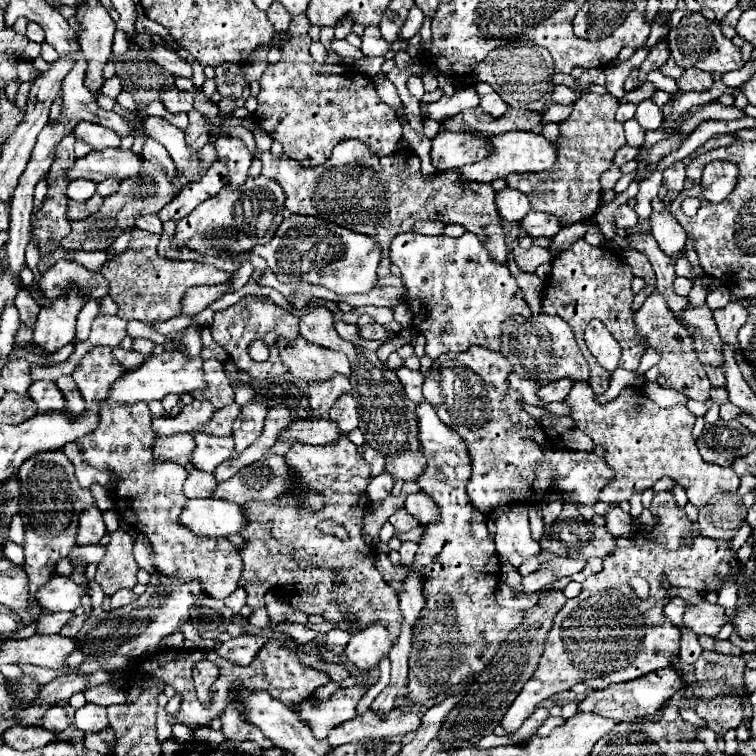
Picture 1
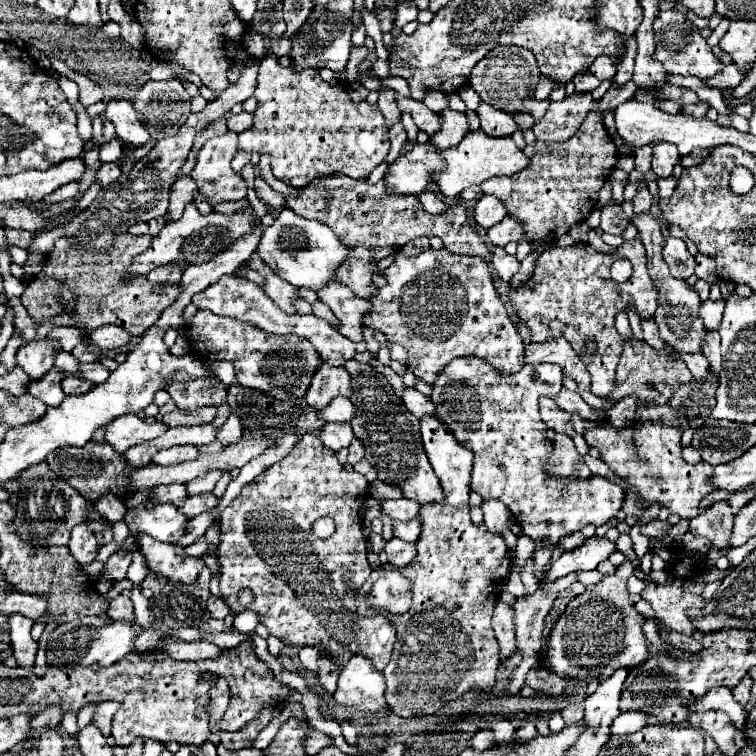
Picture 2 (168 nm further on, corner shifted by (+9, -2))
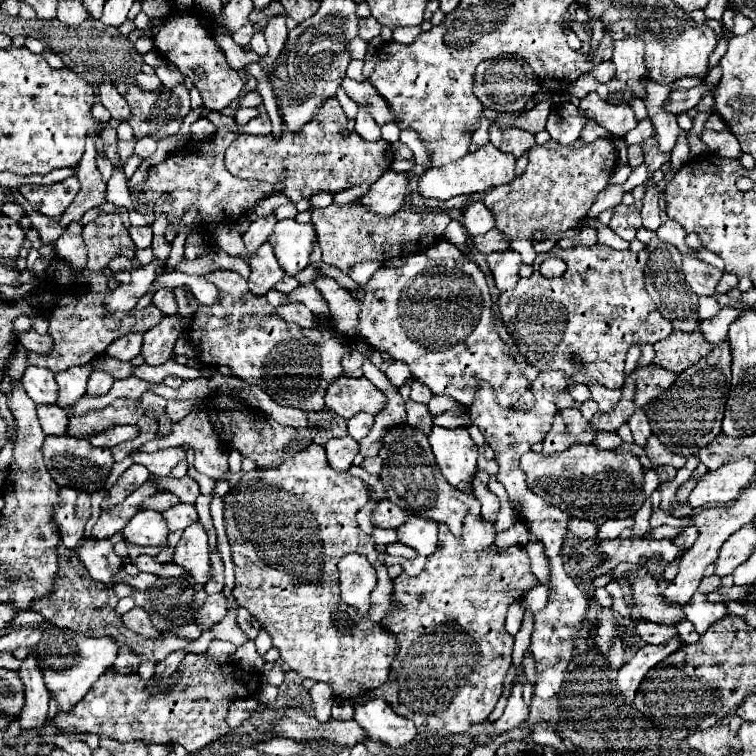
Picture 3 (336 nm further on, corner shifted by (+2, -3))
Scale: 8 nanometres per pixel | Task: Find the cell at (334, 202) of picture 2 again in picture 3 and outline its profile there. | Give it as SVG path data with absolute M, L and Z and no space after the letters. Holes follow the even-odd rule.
M355 203L347 205L329 205L325 209L313 209L313 225L317 231L317 239L323 251L323 263L339 267L343 273L361 261L361 259L391 259L405 257L409 253L421 253L429 245L433 245L443 233L447 223L451 221L445 213L397 211L395 215L381 217L357 207Z

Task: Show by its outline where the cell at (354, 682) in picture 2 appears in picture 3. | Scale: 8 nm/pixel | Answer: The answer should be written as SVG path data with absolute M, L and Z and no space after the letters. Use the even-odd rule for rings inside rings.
M373 699L355 707L355 721L367 731L369 739L389 747L405 747L417 737L411 719L399 717L383 699Z

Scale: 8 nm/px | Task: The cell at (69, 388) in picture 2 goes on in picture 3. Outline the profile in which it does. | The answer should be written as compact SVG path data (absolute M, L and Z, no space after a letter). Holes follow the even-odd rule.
M93 371L91 377L89 377L89 385L87 385L87 395L91 397L97 397L97 395L105 395L111 385L113 385L113 377L105 371Z

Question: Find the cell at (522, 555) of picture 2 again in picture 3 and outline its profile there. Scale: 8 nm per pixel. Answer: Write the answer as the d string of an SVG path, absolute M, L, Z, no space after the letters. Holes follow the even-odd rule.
M537 585L525 595L523 603L525 603L527 611L537 613L537 611L541 611L547 605L547 599L549 599L549 589L545 585Z

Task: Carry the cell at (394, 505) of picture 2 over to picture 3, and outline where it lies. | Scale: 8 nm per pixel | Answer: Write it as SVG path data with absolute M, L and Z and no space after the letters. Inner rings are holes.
M383 499L375 505L371 523L373 527L379 527L379 529L397 529L401 527L401 523L405 523L407 515L409 515L407 511L401 511L401 507L391 503L389 499Z

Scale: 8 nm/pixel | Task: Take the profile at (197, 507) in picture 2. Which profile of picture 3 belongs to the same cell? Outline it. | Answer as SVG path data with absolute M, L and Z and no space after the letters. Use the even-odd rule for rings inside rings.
M183 503L171 507L169 511L163 511L161 515L167 521L169 531L179 531L179 529L183 531L185 527L189 527L191 523L195 523L199 519L195 505L183 505Z

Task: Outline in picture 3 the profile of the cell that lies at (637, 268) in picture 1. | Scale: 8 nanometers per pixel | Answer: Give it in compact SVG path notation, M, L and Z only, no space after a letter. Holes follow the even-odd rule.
M699 327L693 333L673 331L667 339L655 343L653 363L671 373L681 373L697 363L697 359L705 357L709 351L711 343L703 337Z

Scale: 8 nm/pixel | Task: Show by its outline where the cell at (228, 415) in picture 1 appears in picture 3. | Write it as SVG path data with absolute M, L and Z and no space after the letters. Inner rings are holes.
M131 465L113 485L113 489L109 491L109 495L101 501L101 511L107 511L113 505L119 505L121 501L125 501L127 495L131 495L135 489L139 489L149 477L149 471L145 471L145 467L139 465Z

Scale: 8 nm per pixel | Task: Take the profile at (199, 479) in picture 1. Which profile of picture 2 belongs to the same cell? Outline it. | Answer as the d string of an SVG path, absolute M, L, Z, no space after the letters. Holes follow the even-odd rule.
M162 484L162 486L156 486L154 492L150 494L150 498L154 502L170 502L174 506L182 506L188 498L188 490L186 490L186 484Z

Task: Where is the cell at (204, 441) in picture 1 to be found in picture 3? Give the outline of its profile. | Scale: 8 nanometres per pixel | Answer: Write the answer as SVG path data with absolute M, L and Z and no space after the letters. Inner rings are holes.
M171 447L171 449L161 449L155 453L143 453L143 451L133 451L131 453L133 463L139 463L149 469L153 475L169 475L171 469L185 459L185 451L181 447Z

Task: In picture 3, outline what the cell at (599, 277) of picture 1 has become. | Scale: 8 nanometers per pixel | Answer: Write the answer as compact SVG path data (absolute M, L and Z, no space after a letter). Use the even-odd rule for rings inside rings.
M605 245L595 247L573 247L573 249L561 249L553 247L549 253L539 253L533 263L533 275L527 279L519 279L519 283L501 293L497 297L499 317L505 325L507 333L513 337L513 343L517 345L519 353L525 357L527 363L535 365L539 371L563 371L573 383L589 385L591 379L601 383L609 389L621 389L623 387L623 367L625 367L625 355L631 345L645 345L645 343L657 343L665 339L673 325L661 317L655 303L645 291L645 259L647 251L631 253L627 251L615 251ZM545 257L559 257L567 263L567 271L557 279L547 279L539 273L539 265L545 261ZM575 363L581 365L581 371L577 371Z

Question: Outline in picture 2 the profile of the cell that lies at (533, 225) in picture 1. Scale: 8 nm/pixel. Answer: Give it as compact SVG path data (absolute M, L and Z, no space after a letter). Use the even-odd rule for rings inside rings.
M506 216L502 222L498 222L496 226L492 226L488 230L488 242L496 244L496 246L506 246L508 242L518 242L526 236L524 232L524 224L516 222L516 218Z

